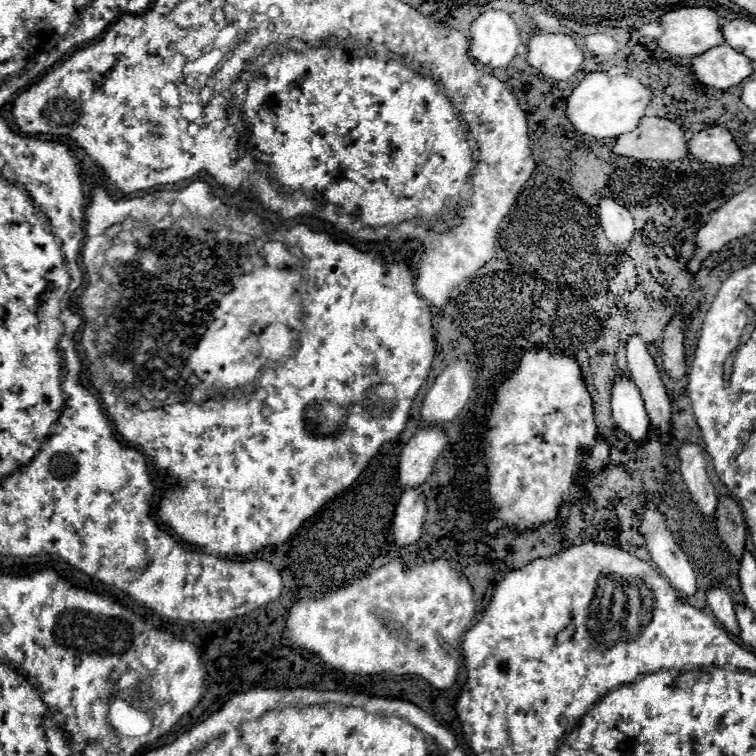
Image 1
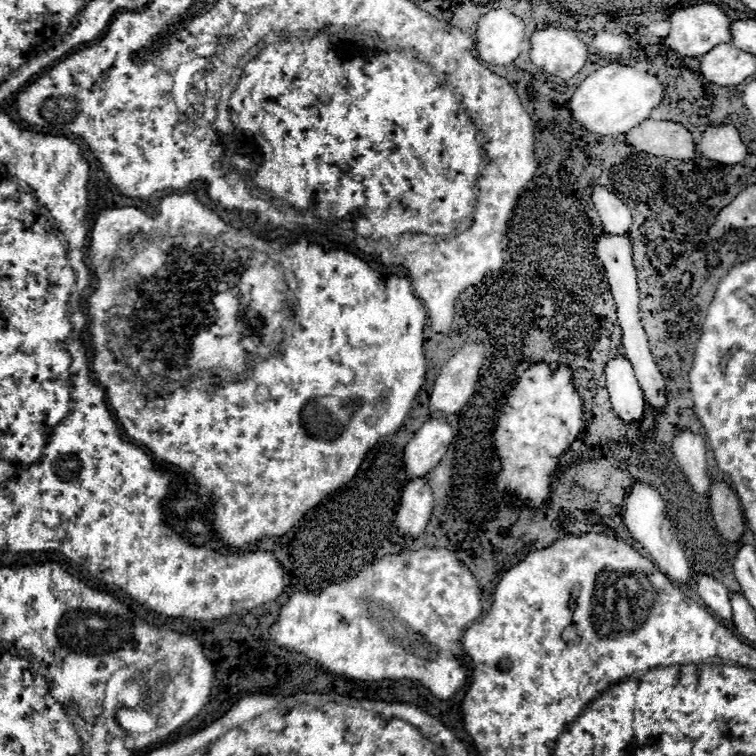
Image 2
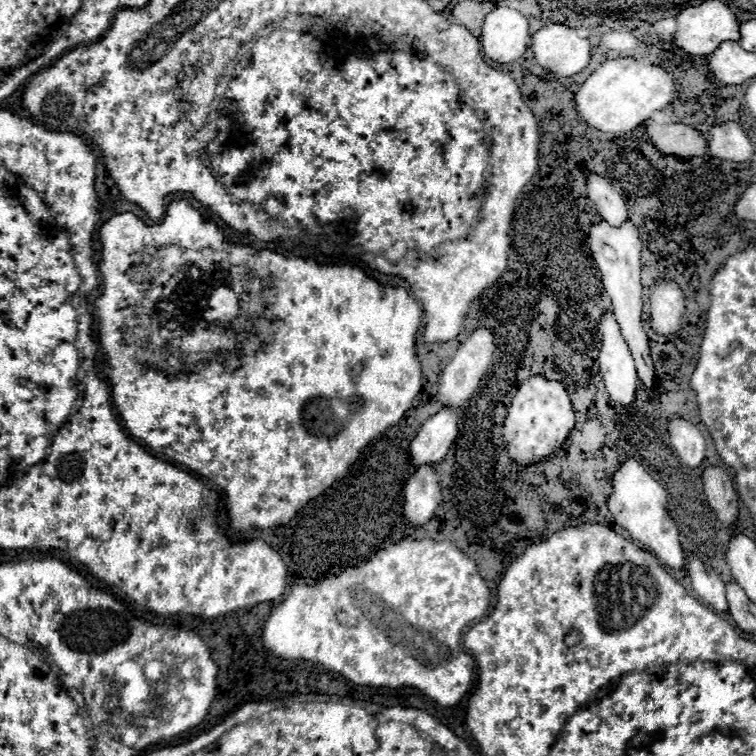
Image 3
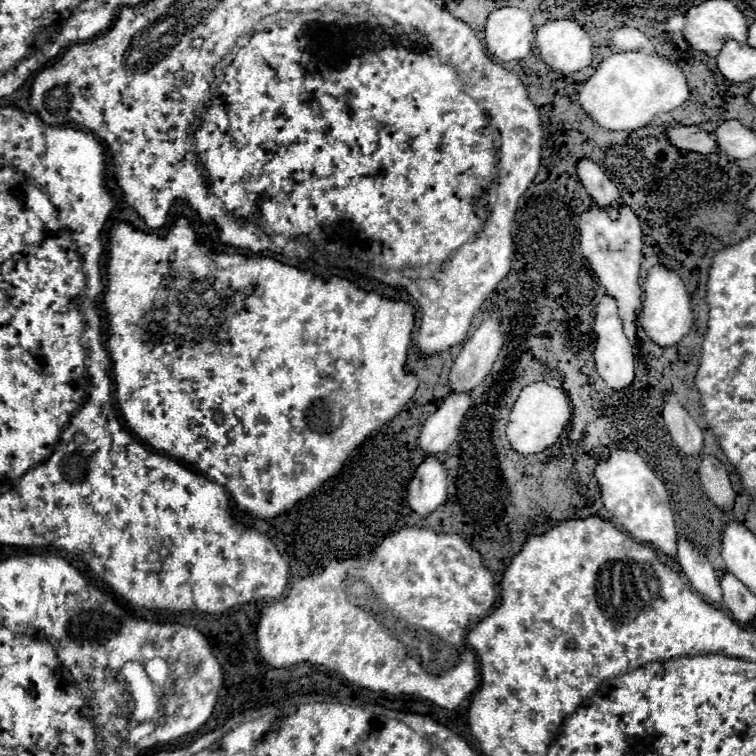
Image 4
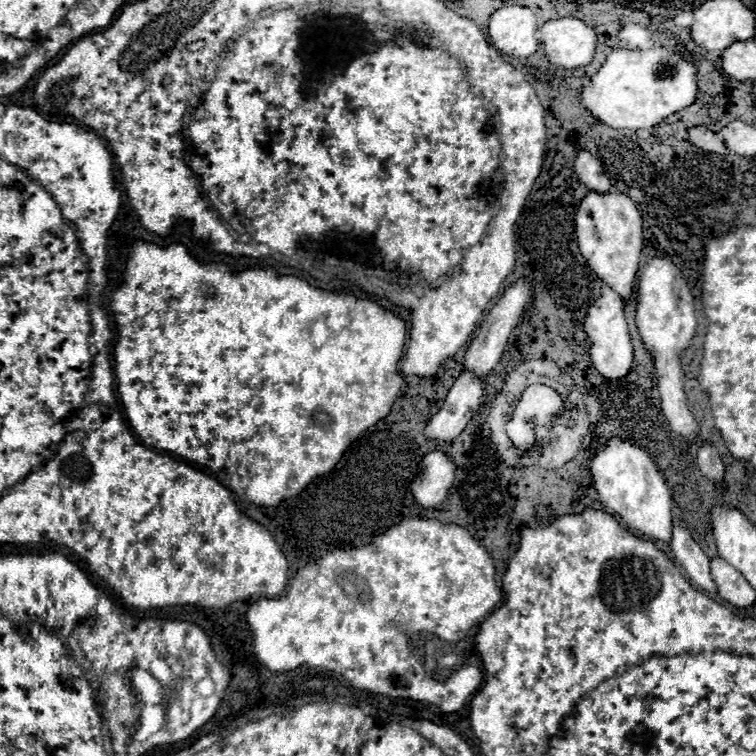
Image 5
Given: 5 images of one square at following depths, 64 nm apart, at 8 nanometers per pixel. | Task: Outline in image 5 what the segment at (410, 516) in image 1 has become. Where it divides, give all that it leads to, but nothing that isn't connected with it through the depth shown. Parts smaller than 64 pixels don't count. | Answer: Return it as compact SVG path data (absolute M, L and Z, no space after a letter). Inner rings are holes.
M434 450L426 454L420 464L420 474L410 484L414 504L422 510L442 504L454 482L454 470L454 462L444 452Z

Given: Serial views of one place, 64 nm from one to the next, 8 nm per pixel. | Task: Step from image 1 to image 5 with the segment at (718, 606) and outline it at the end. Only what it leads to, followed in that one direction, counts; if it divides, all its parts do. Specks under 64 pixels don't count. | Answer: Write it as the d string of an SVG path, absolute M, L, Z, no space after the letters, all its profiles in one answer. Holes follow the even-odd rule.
M674 526L672 530L672 552L676 556L676 562L684 570L684 574L690 578L690 582L700 588L702 592L708 592L712 596L718 594L718 588L710 574L710 560L700 550L700 546L692 540L690 532L682 526Z

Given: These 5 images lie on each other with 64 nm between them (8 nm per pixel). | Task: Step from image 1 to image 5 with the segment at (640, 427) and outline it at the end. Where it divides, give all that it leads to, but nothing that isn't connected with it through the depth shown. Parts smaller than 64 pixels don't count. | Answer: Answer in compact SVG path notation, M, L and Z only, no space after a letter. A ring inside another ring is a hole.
M608 286L602 288L602 296L594 300L594 304L588 310L588 316L584 320L584 330L592 342L590 346L590 358L600 372L600 376L608 380L622 380L628 376L634 360L634 350L630 344L630 334L628 334L628 324L624 318L624 304L622 298L610 290Z

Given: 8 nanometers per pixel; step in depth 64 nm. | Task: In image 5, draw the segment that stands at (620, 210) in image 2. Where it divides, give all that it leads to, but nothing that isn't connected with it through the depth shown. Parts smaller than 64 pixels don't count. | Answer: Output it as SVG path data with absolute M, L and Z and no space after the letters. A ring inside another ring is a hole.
M588 150L578 152L578 156L574 160L574 170L576 170L580 182L588 190L596 190L598 194L606 194L612 190L612 184L610 184L608 176L602 172L600 162Z

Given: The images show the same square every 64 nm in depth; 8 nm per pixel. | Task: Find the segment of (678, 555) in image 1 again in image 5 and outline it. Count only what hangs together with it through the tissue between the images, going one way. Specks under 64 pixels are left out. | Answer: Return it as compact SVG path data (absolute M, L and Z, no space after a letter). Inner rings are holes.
M608 440L592 458L590 464L594 486L600 494L602 504L610 510L610 514L620 516L618 520L636 536L648 540L660 540L662 544L670 544L672 540L672 494L652 464L652 460L632 444L624 440Z

